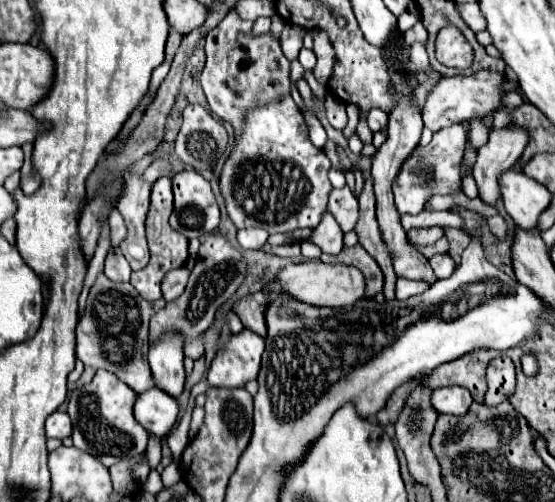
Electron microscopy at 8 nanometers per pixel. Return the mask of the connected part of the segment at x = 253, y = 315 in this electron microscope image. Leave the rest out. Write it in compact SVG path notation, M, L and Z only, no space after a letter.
M257 291L253 295L245 295L239 301L235 301L233 311L239 315L241 323L247 329L265 337L265 333L267 333L267 327L265 327L265 321L263 321L263 309L265 307L267 307L267 295L263 291Z

